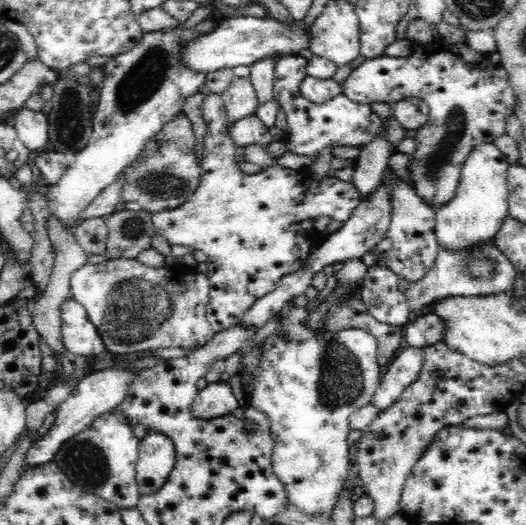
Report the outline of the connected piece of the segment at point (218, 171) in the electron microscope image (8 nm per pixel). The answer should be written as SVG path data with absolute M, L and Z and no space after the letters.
M217 93L205 95L201 103L201 112L204 120L208 122L208 135L204 139L206 149L201 160L202 177L199 186L179 208L151 213L151 220L156 234L165 238L172 246L185 246L192 251L201 250L207 255L206 263L209 269L206 274L211 290L206 318L212 329L218 333L237 325L259 298L276 290L285 276L301 270L307 264L311 254L310 248L313 248L311 240L315 240L315 234L318 233L315 220L319 216L325 215L333 220L345 222L362 198L353 181L346 182L327 175L317 182L311 179L308 170L292 170L279 164L266 166L258 173L246 175L237 166L235 148L246 147L249 144L269 146L273 142L269 127L265 126L255 113L251 113L227 128L225 105L221 95Z

